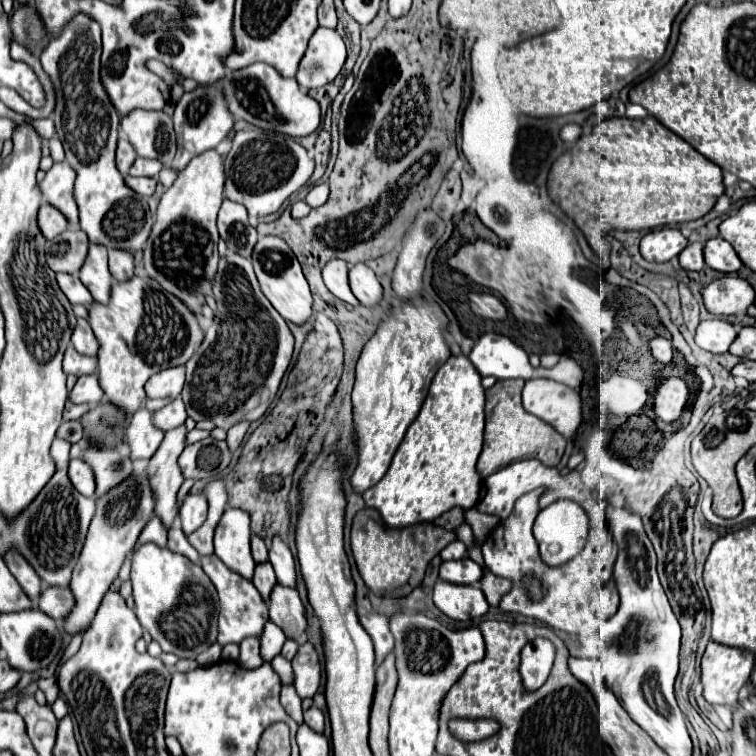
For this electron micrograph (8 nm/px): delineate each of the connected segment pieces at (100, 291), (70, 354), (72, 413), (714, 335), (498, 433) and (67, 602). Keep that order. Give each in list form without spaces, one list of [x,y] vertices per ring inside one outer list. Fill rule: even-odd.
[[[93,243],[89,247],[89,255],[81,267],[81,281],[85,287],[89,287],[91,295],[99,303],[109,303],[111,299],[111,287],[113,287],[113,275],[109,271],[107,261],[107,249],[103,245]]]
[[[69,345],[65,351],[65,359],[63,359],[63,371],[73,373],[77,377],[95,373],[97,371],[97,359],[89,359],[87,355],[77,353],[73,345]]]
[[[67,401],[63,419],[65,419],[65,421],[71,421],[71,419],[81,419],[81,415],[83,415],[87,409],[89,409],[89,405],[77,405],[77,403],[71,403],[71,401]]]
[[[727,319],[701,321],[695,333],[695,343],[709,353],[725,353],[737,337],[735,327]]]
[[[507,379],[497,381],[491,389],[487,389],[487,405],[485,405],[485,443],[477,461],[477,471],[485,479],[501,467],[517,459],[539,459],[543,464],[556,467],[561,461],[567,445],[566,439],[545,421],[527,413],[521,405],[521,389],[523,379]]]
[[[47,587],[41,593],[39,599],[39,609],[47,615],[51,615],[53,619],[57,619],[57,623],[65,621],[69,617],[69,613],[75,607],[75,597],[69,589],[63,587]]]

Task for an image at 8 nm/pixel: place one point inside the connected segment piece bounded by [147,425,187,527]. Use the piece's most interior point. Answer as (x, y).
(164, 473)

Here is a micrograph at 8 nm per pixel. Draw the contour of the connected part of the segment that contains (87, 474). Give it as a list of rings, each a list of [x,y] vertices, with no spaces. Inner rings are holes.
[[[73,459],[69,463],[69,479],[81,495],[85,497],[95,495],[95,475],[93,475],[91,465],[85,463],[83,459]]]

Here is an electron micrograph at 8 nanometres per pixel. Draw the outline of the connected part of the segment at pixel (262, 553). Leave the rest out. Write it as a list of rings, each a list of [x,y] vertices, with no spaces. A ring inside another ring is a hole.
[[[253,535],[253,539],[251,539],[251,553],[253,553],[255,563],[267,563],[269,561],[269,549],[267,549],[265,541],[257,535]]]

